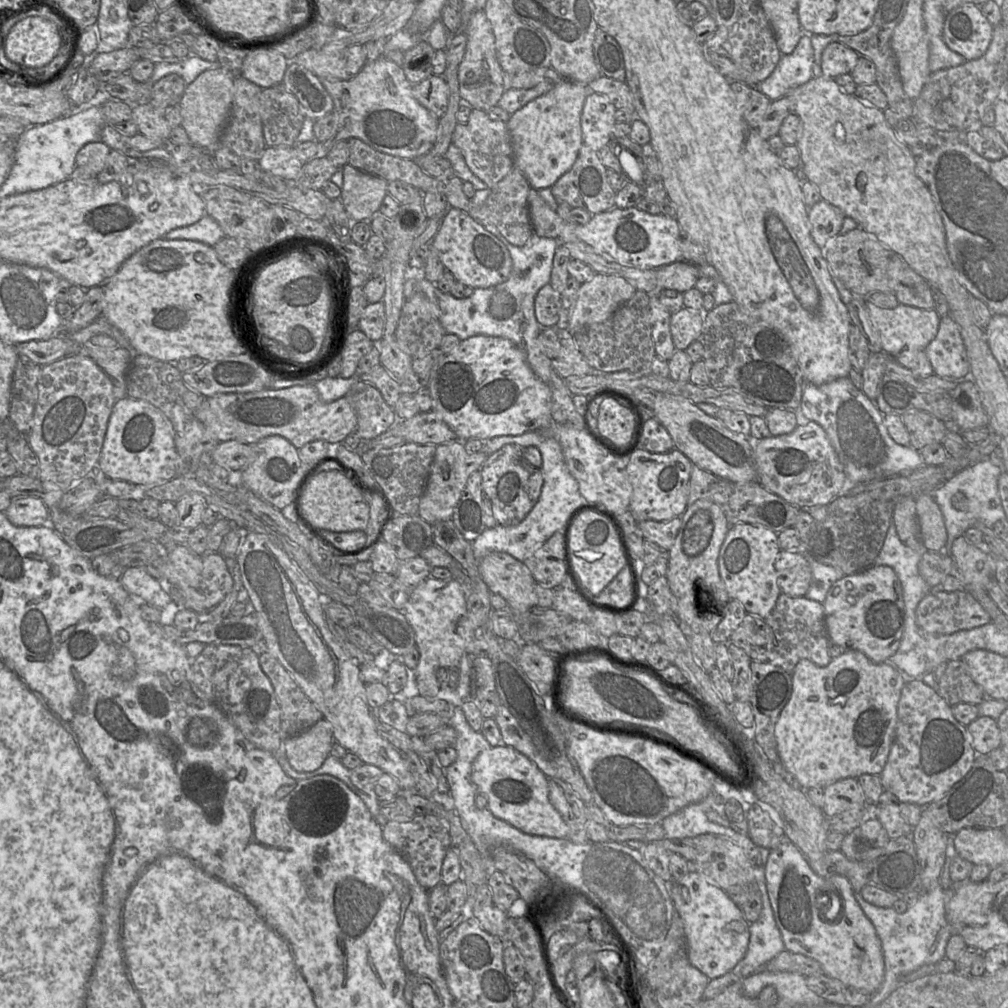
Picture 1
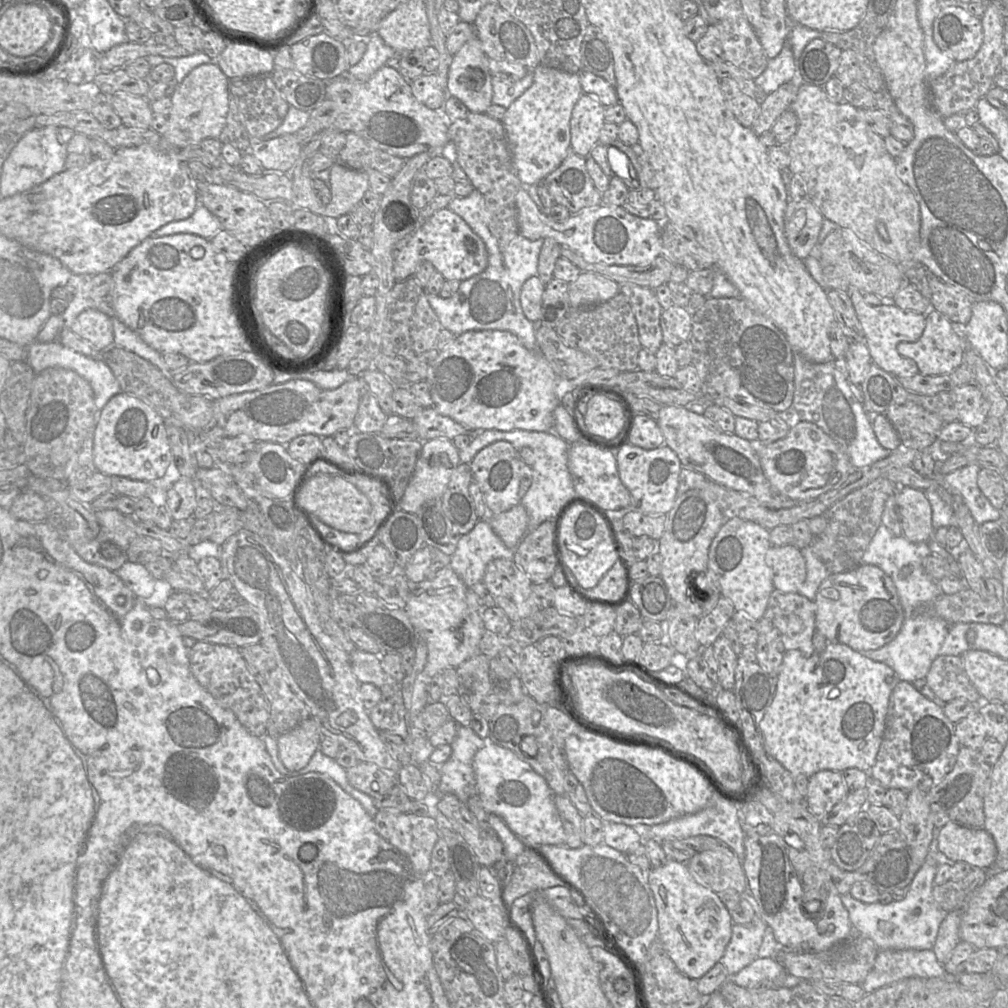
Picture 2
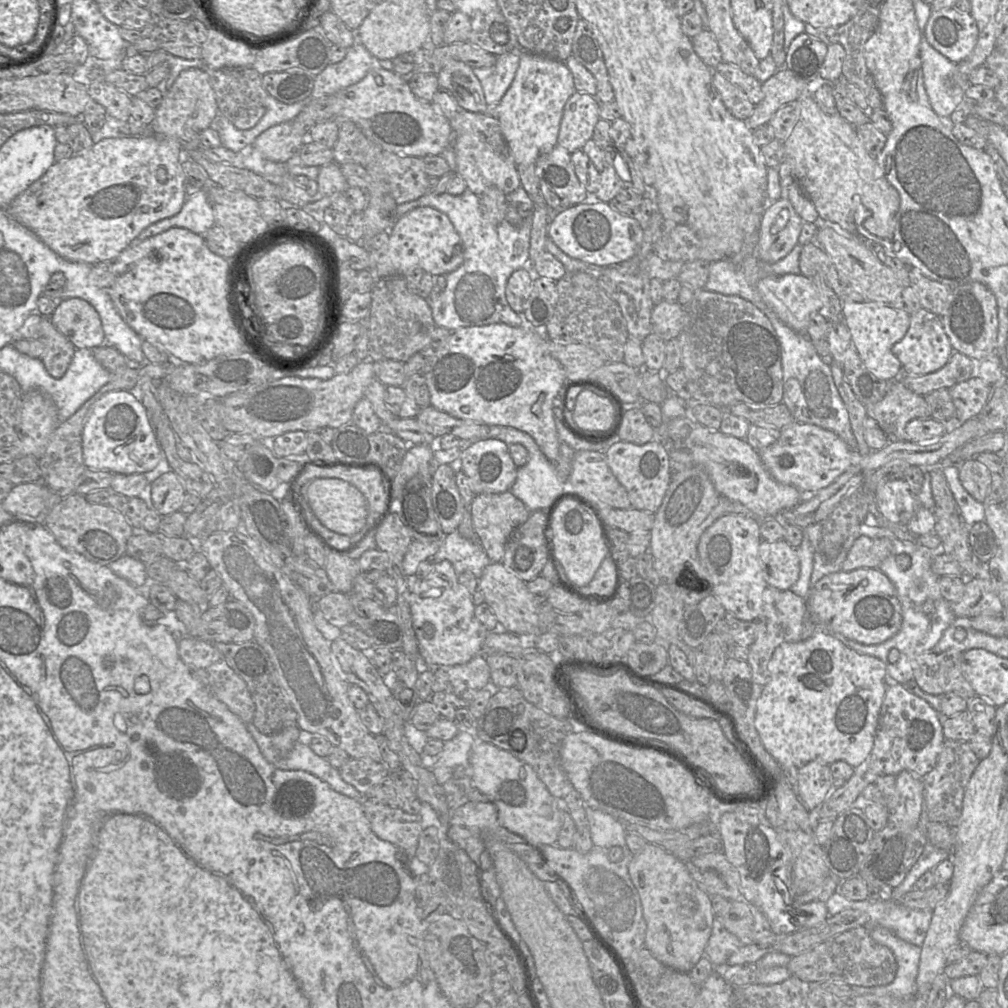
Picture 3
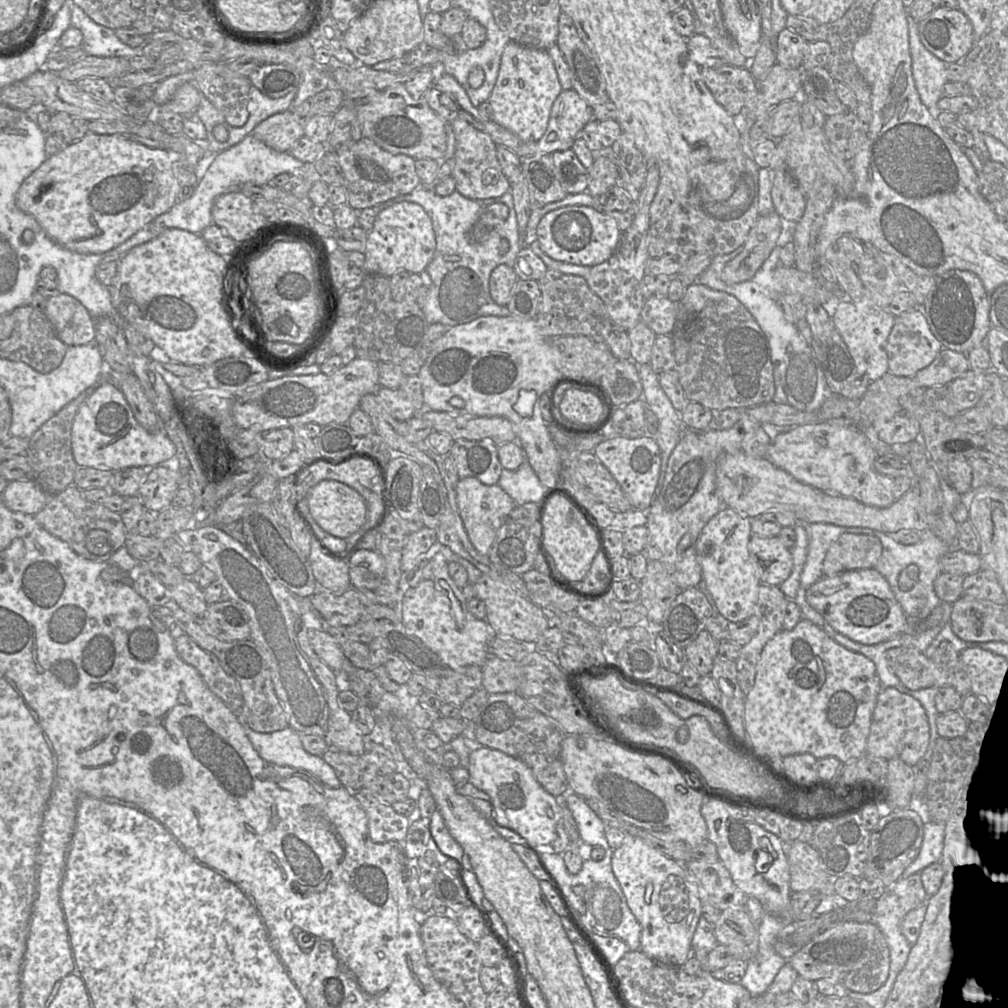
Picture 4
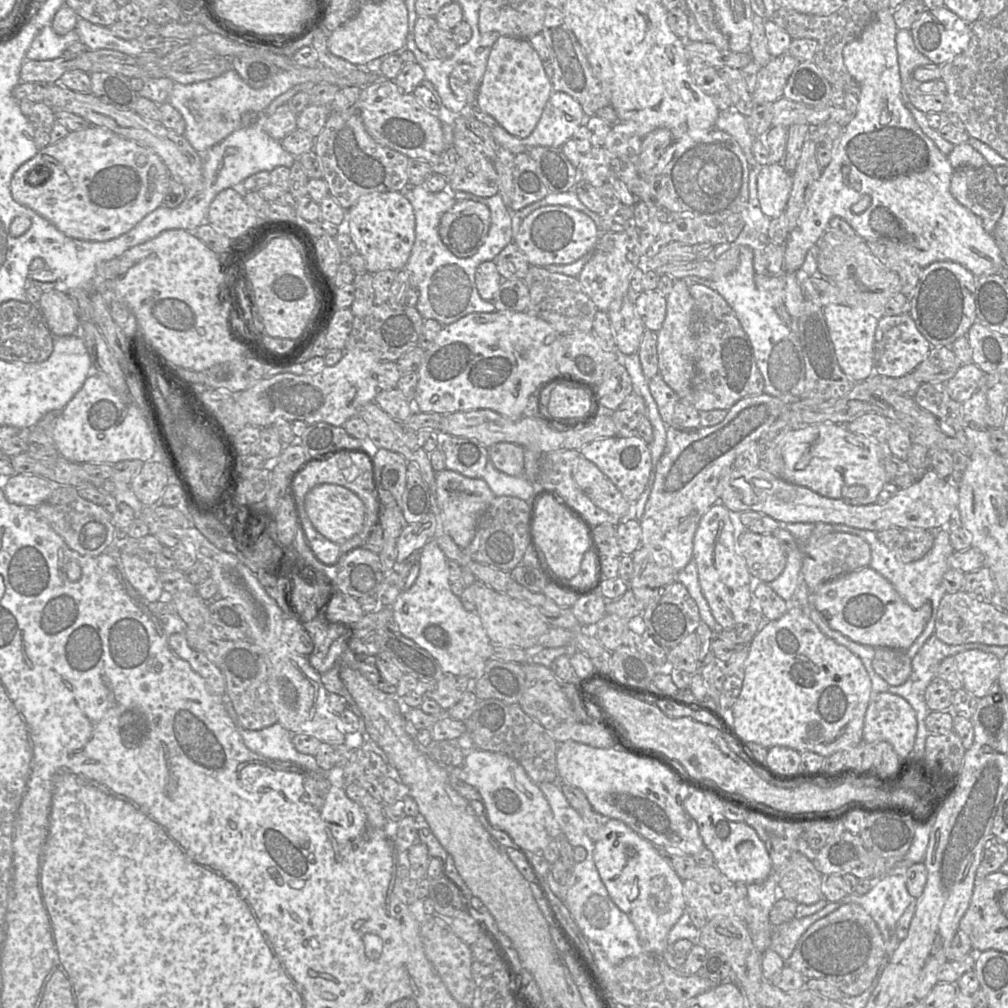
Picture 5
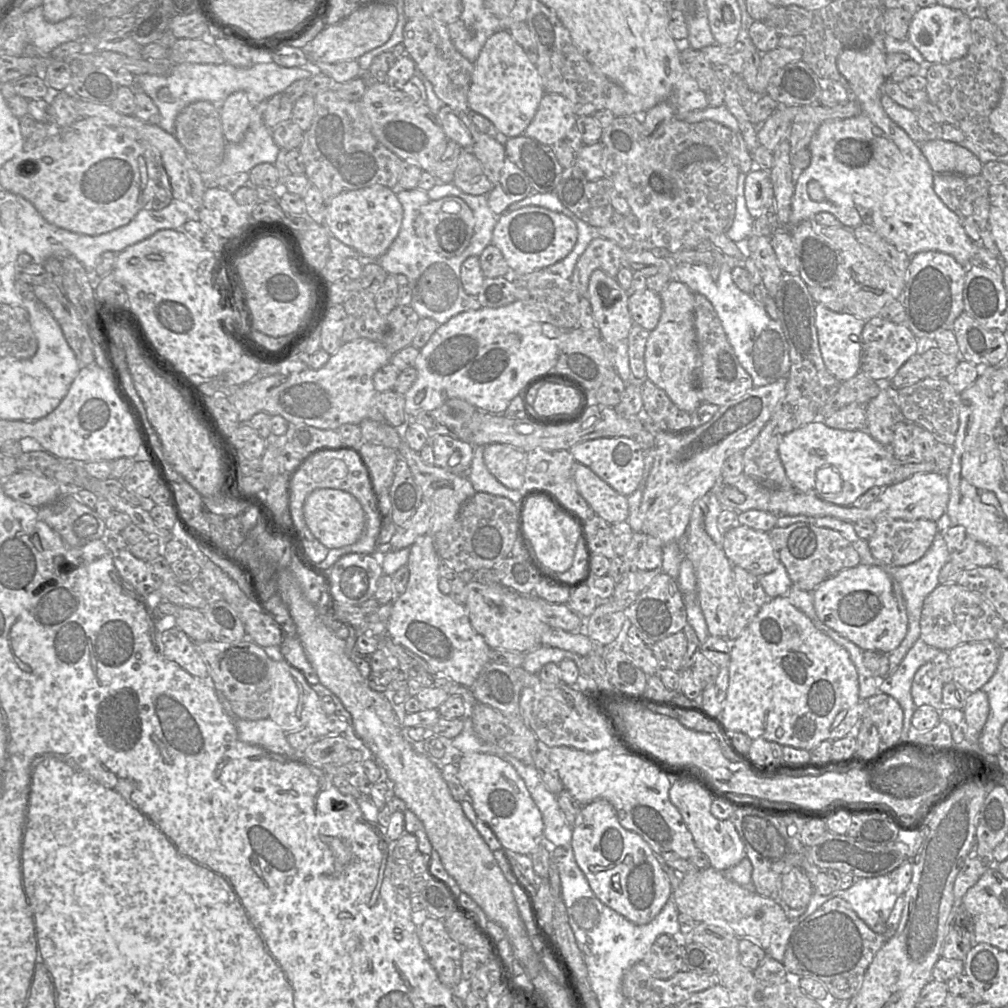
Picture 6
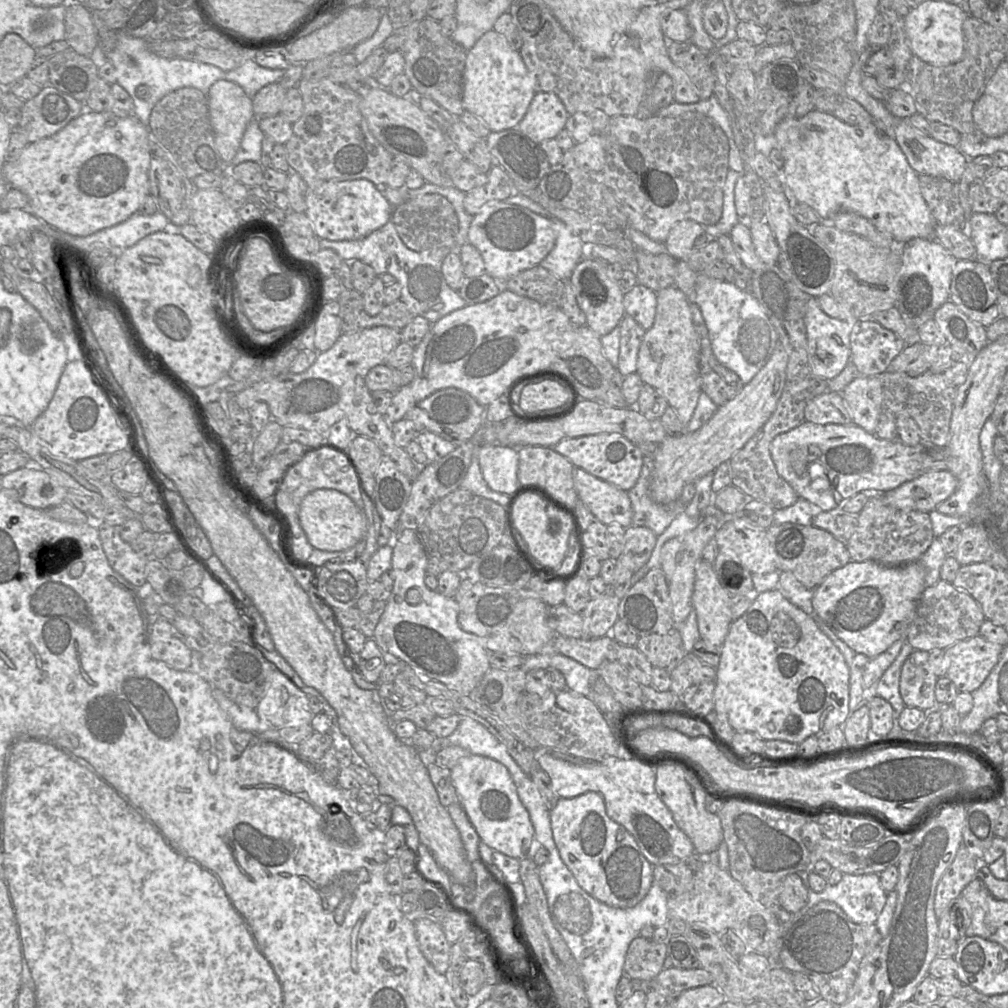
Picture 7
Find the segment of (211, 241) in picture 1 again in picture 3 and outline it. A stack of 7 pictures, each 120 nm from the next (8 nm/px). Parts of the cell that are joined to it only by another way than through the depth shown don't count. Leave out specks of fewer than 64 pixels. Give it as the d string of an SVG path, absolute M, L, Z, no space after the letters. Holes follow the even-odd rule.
M201 189L187 196L181 210L176 215L151 224L130 245L137 245L172 227L185 228L198 235L204 235L215 224L214 211L208 200L207 189Z

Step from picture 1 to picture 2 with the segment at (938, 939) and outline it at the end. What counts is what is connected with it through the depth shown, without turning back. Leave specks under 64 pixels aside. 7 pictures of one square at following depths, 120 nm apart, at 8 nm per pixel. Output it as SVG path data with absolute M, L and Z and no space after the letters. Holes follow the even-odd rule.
M927 856L902 900L889 904L864 903L849 893L842 894L841 900L849 913L855 933L870 938L879 950L932 950L939 926L947 913L938 906L932 894L938 864L933 856Z

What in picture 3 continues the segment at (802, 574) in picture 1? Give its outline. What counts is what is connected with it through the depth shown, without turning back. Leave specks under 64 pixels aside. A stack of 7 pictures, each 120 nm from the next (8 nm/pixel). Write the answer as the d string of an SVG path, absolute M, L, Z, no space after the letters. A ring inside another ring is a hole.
M762 540L759 545L759 557L766 583L779 590L790 590L800 575L800 561L797 550L785 540L768 542Z

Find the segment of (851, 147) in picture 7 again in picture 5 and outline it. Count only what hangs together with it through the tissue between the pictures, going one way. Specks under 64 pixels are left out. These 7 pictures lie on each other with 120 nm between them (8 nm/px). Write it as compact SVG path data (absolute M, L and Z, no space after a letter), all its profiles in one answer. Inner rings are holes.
M883 9L861 35L843 49L844 64L860 87L858 107L854 118L844 126L840 138L834 143L830 163L822 170L820 178L807 187L796 226L784 244L785 271L795 272L799 279L807 253L829 228L833 217L844 219L865 241L883 244L900 259L921 268L933 262L952 261L979 277L999 274L1006 266L994 235L986 231L982 219L951 194L950 183L955 169L948 156L923 132L908 108L898 64L897 32L893 10ZM864 196L871 198L869 207L864 212L854 213L852 207Z

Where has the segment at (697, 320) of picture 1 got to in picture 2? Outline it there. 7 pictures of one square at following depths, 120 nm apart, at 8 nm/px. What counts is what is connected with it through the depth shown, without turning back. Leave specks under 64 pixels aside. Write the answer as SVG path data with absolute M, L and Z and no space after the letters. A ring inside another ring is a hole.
M673 305L663 310L660 327L663 343L676 347L689 338L692 328L692 313L686 307Z

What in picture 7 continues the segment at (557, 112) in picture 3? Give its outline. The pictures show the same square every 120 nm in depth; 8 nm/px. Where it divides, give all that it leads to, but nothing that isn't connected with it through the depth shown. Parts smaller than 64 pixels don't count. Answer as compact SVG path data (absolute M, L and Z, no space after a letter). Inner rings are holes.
M490 30L483 34L475 45L467 51L463 74L463 106L465 111L481 118L491 132L516 128L526 114L536 93L532 73L527 69L519 51L512 48L502 34Z

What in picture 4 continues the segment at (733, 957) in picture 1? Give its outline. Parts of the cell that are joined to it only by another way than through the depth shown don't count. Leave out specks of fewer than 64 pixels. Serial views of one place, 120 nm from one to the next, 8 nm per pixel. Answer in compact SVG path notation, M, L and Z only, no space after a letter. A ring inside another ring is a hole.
M625 835L621 846L612 852L611 868L628 907L641 926L640 950L655 961L681 967L692 955L692 939L702 917L703 905L697 886L689 879L684 865L666 857L641 838Z

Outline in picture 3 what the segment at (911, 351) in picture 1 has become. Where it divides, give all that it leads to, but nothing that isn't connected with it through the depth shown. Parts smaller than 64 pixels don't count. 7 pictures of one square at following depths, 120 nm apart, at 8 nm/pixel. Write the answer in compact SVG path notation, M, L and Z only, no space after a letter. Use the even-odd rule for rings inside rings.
M843 300L843 321L849 329L855 348L866 368L876 377L893 381L903 375L902 364L892 352L892 347L907 333L910 315L893 308L890 304L852 302Z

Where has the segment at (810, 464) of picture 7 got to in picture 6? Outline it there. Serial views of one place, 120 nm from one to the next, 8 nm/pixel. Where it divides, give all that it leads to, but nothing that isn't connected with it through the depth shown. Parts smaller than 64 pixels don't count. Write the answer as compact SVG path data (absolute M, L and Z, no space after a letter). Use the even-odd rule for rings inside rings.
M815 420L786 434L778 452L795 489L838 506L852 506L869 489L894 483L895 457L866 429L835 429Z

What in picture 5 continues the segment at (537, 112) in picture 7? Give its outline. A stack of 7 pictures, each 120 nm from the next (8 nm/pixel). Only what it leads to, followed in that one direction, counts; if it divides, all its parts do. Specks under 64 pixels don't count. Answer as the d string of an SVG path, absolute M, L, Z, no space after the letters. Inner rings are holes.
M553 91L535 129L527 138L513 136L499 124L490 128L490 133L500 147L509 150L514 155L528 153L529 150L538 146L561 148L582 125L586 124L588 117L580 103L572 96L564 92Z

